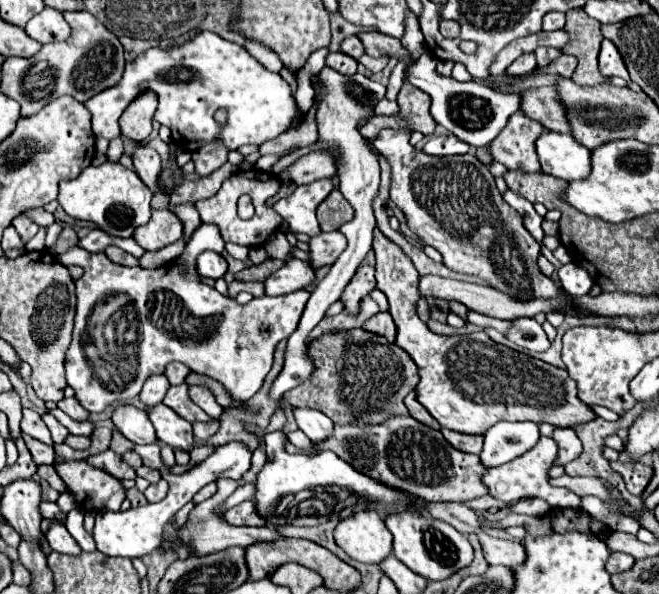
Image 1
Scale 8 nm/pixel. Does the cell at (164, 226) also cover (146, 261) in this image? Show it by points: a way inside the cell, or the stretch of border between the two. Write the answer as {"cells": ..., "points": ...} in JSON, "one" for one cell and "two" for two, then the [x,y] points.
{"cells":"two","points":[[144,251],[154,252],[161,250],[161,248],[166,248],[169,244],[178,242],[183,237]]}

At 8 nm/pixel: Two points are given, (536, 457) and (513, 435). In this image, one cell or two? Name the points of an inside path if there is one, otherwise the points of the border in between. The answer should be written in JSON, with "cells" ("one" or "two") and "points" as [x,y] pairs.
{"cells":"two","points":[[488,469],[502,466],[511,460],[517,459],[533,448],[541,438]]}

